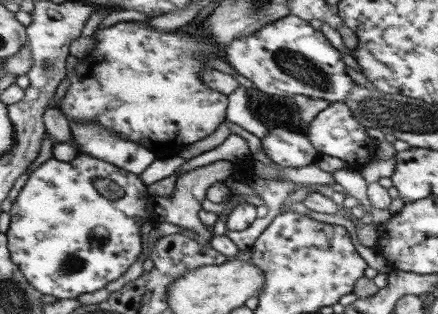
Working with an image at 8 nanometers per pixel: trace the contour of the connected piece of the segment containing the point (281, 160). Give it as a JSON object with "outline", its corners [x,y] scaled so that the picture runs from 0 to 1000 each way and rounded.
{"outline":[[[651,408],[610,417],[594,449],[610,503],[642,535],[696,532],[728,497],[694,427]]]}

